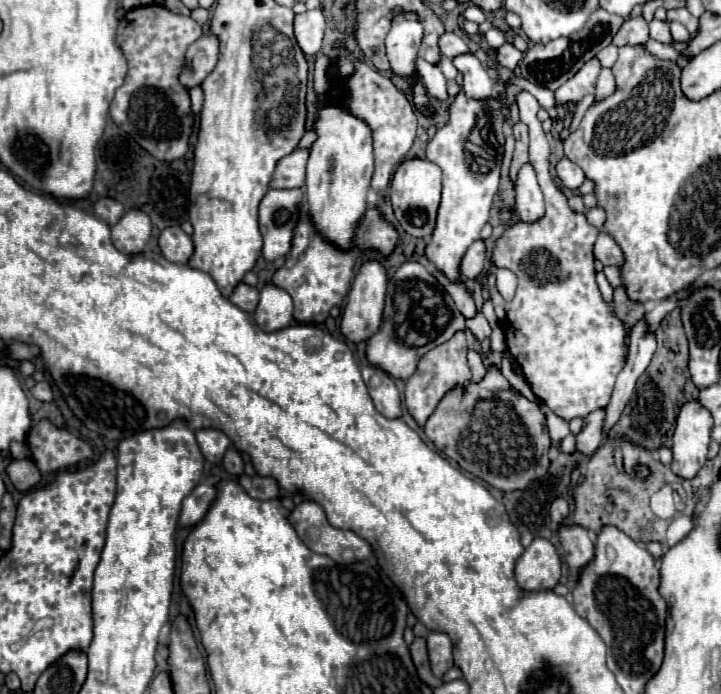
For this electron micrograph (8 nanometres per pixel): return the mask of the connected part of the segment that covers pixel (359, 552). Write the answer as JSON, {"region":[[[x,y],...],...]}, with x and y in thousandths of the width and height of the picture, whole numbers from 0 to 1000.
{"region":[[[420,722],[420,725],[415,725],[406,733],[406,739],[401,742],[401,751],[409,759],[412,771],[417,774],[417,780],[423,785],[429,785],[429,791],[434,791],[442,800],[456,800],[470,814],[487,814],[487,811],[498,811],[503,805],[517,803],[517,788],[506,777],[501,777],[490,765],[476,765],[476,762],[467,762],[467,759],[459,759],[454,754],[451,736],[437,722]]]}

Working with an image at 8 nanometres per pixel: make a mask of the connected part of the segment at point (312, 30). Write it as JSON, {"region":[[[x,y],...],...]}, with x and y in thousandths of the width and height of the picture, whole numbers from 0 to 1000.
{"region":[[[445,13],[409,22],[409,56],[423,79],[437,79],[445,73],[448,50],[451,50],[451,24]]]}

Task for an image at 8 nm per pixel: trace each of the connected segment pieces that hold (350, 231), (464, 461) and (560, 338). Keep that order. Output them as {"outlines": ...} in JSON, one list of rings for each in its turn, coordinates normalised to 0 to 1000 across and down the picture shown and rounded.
{"outlines":[[[[459,131],[459,148],[442,157],[442,171],[437,177],[440,203],[431,209],[431,223],[426,235],[426,307],[434,327],[451,347],[473,362],[492,356],[495,330],[509,304],[509,275],[517,255],[517,203],[515,186],[495,169],[490,169],[479,154],[465,151],[470,131]]],[[[678,526],[664,552],[653,549],[645,558],[628,558],[609,578],[587,621],[592,633],[637,673],[692,707],[728,705],[736,693],[742,693],[742,673],[753,653],[764,644],[753,592],[745,581],[709,558],[689,526]]],[[[723,131],[717,137],[717,151],[720,151],[723,174],[734,183],[734,235],[742,241],[750,275],[756,281],[756,310],[742,321],[717,318],[687,347],[687,356],[681,362],[681,382],[709,388],[717,396],[720,411],[714,428],[709,431],[709,437],[703,437],[687,416],[687,396],[678,396],[675,399],[678,422],[687,439],[687,454],[692,460],[692,468],[700,480],[703,503],[712,512],[712,517],[725,529],[731,552],[739,561],[739,566],[750,572],[756,584],[784,607],[792,607],[798,601],[811,604],[820,592],[842,586],[842,581],[847,578],[853,546],[867,529],[867,517],[870,517],[870,497],[867,497],[870,471],[853,454],[853,439],[836,434],[825,405],[822,347],[828,344],[831,330],[814,318],[811,307],[800,307],[789,298],[786,284],[773,272],[770,261],[761,252],[764,215],[761,215],[759,195],[750,183],[750,174],[745,171],[748,148],[736,134]]]]}

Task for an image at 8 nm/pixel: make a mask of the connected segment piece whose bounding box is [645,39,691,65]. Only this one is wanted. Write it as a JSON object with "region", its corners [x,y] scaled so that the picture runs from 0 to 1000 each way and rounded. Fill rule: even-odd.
{"region":[[[900,56],[897,59],[897,73],[903,73],[908,82],[914,82],[914,85],[931,85],[931,88],[939,88],[939,91],[953,91],[953,88],[958,88],[958,82],[950,82],[950,79],[942,79],[933,68],[928,68],[928,65],[920,65],[920,62],[914,62],[914,59],[908,59],[908,56]]]}

